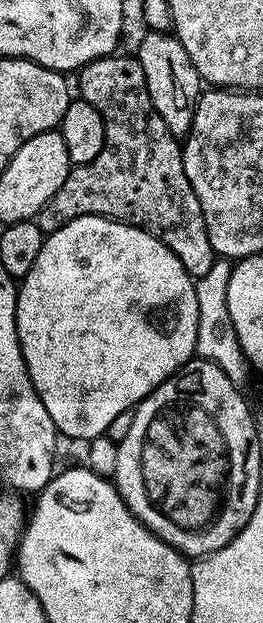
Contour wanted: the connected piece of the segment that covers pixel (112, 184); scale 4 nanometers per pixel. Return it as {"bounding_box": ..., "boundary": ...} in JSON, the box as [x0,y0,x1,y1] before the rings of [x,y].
{"bounding_box":[35,52,215,280],"boundary":[[[114,52],[97,58],[82,66],[80,97],[91,104],[103,116],[105,143],[103,152],[82,166],[73,166],[67,180],[63,180],[63,188],[39,208],[35,219],[42,234],[54,234],[59,228],[71,224],[71,220],[83,216],[99,216],[114,218],[116,222],[125,222],[129,226],[138,226],[143,232],[155,236],[183,264],[189,277],[196,280],[211,272],[215,255],[211,248],[211,240],[207,236],[207,224],[203,220],[203,208],[199,204],[199,196],[191,188],[187,180],[187,172],[181,159],[182,143],[178,135],[172,134],[163,124],[163,116],[155,112],[155,104],[151,104],[151,96],[147,92],[147,76],[143,76],[143,64],[135,56],[129,58],[122,52]]]}

